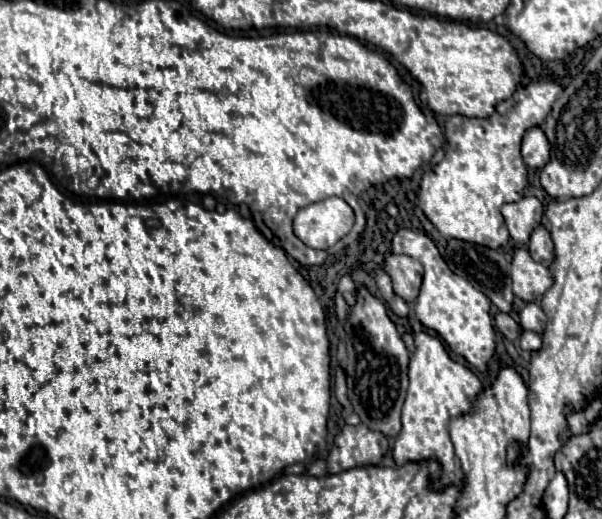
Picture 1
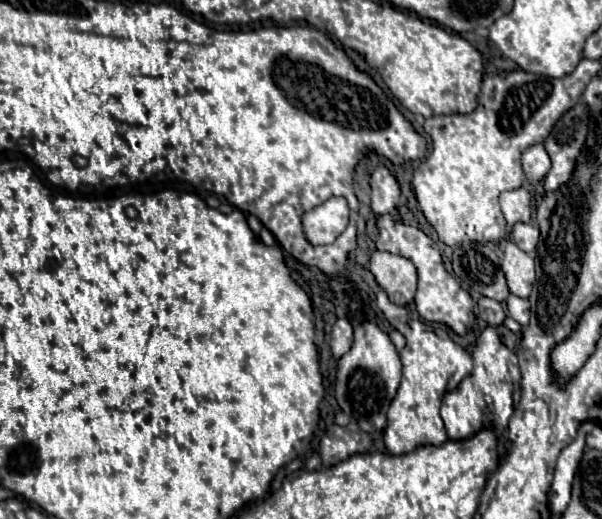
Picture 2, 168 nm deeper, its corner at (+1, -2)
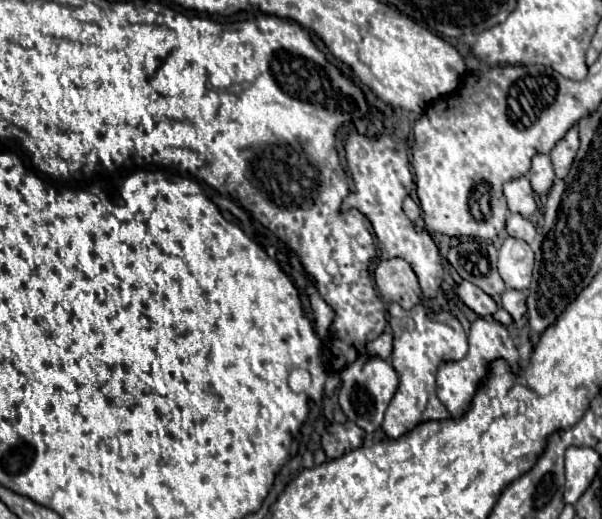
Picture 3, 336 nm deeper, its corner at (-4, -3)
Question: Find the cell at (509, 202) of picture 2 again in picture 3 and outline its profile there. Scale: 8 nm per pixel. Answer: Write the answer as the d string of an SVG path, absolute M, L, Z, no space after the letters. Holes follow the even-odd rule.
M517 177L509 183L505 183L503 187L507 203L509 203L509 211L513 213L521 213L523 217L531 219L533 213L537 211L535 199L533 199L533 189L527 177Z

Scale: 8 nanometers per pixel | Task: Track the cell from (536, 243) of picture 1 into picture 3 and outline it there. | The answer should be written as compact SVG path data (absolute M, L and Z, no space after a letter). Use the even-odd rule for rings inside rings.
M511 213L511 215L507 217L505 229L507 229L507 233L509 233L511 237L517 237L517 239L527 241L527 244L535 250L534 253L541 250L540 241L537 241L539 237L537 237L538 233L535 231L535 225L533 225L529 219L525 219L523 215Z

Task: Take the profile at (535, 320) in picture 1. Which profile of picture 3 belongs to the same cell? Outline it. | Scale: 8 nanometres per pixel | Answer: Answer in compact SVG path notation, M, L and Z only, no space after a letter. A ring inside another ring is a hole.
M505 289L501 293L501 307L513 317L513 321L521 321L521 317L527 313L525 293L515 289Z

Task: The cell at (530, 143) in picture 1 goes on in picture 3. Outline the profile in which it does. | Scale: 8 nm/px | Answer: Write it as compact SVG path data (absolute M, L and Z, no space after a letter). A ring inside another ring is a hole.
M535 155L533 157L527 179L531 181L531 187L537 195L545 195L551 189L555 173L553 173L553 165L551 165L549 155Z

